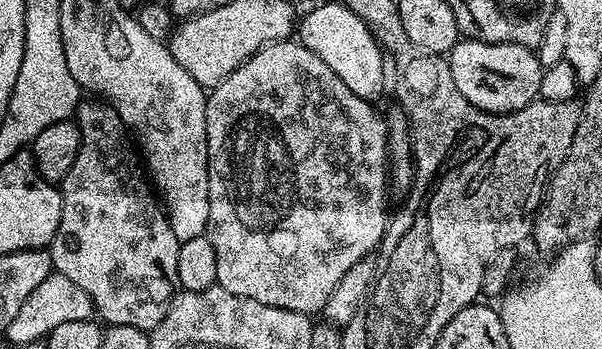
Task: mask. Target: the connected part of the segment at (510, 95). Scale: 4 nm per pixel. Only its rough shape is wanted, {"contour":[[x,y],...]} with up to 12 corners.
{"contour":[[460,39],[457,90],[486,112],[535,103],[544,67],[532,49]]}

